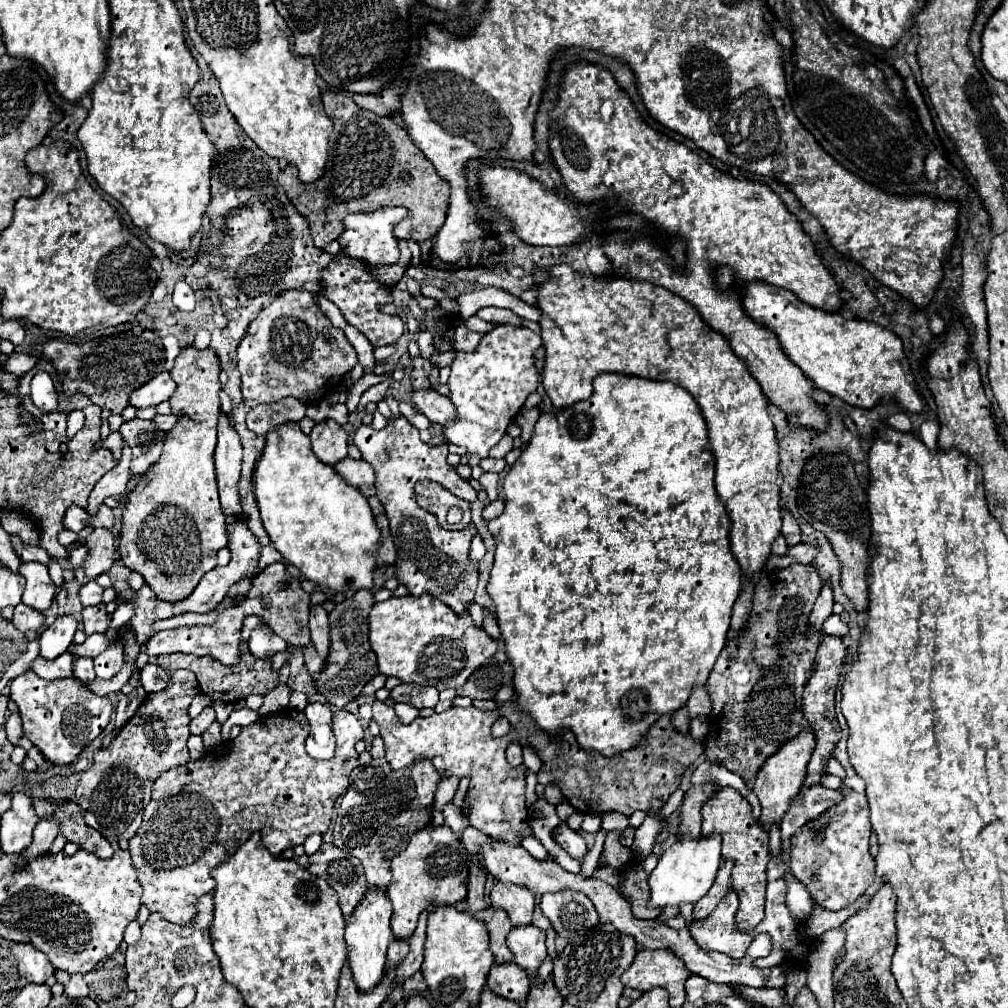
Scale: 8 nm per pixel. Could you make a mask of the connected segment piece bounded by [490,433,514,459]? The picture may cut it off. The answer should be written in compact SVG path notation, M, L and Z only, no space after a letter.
M506 433L506 435L504 435L504 439L502 439L502 441L500 441L492 451L490 451L490 455L492 455L492 457L496 457L496 459L502 459L502 457L512 449L512 443L514 443L514 439Z

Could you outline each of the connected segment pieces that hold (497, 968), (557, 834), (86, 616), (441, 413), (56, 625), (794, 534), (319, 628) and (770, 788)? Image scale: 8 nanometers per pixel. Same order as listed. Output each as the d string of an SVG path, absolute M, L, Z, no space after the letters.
M494 963L488 975L488 989L504 999L522 1003L530 991L530 979L514 963Z
M566 823L558 825L558 831L554 831L554 841L574 859L582 861L588 853L586 849L586 841L582 835L578 835L578 831L572 831Z
M98 603L94 607L84 607L82 611L82 621L84 621L84 633L106 633L112 625L112 617L106 611L104 603Z
M432 389L414 391L412 401L434 423L440 423L446 427L446 423L450 423L450 419L454 419L454 403L450 403L450 399L446 395L440 395Z
M62 615L62 617L56 617L56 621L46 627L38 641L40 641L40 655L44 659L56 659L58 655L62 655L68 645L72 643L72 637L76 633L76 627L78 621L72 617L72 615Z
M788 509L782 511L782 517L784 517L784 523L782 523L782 535L786 537L786 543L788 547L796 545L800 541L800 527L798 527L798 521L792 517L792 513Z
M318 605L310 607L310 637L318 655L324 661L330 651L330 629L328 629L328 615Z
M804 729L800 735L796 735L794 739L790 739L782 749L778 749L764 765L762 769L758 771L756 775L756 781L754 781L754 793L760 801L760 807L762 807L762 815L760 815L760 823L764 827L770 827L774 823L780 823L784 813L788 811L790 803L794 801L794 797L800 793L800 787L802 787L802 781L806 777L806 765L812 757L812 751L814 751L814 735L810 729Z

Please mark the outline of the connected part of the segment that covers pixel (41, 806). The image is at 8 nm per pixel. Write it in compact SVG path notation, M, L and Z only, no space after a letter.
M34 799L32 805L40 819L46 819L46 815L58 817L58 835L66 837L70 843L76 843L80 849L90 851L100 859L110 859L114 853L112 845L96 829L84 823L80 807L74 801L58 803L50 799Z

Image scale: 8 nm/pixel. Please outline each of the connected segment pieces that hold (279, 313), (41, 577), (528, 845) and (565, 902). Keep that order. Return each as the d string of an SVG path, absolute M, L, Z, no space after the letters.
M284 291L268 307L264 307L258 317L250 323L248 335L238 345L238 369L242 375L242 397L248 409L262 403L276 403L284 397L296 397L298 401L310 405L320 401L328 387L344 377L358 363L356 351L346 339L342 329L336 329L330 319L320 311L314 301L314 293L308 291Z
M22 563L20 573L26 579L22 603L46 613L56 595L56 587L48 575L48 567L42 563Z
M526 837L526 839L522 839L522 847L524 847L530 855L534 855L534 857L536 857L536 853L546 853L546 849L542 847L542 843L540 843L536 837Z
M578 891L546 893L542 895L540 909L552 921L554 931L564 939L584 935L588 929L600 923L592 901Z

